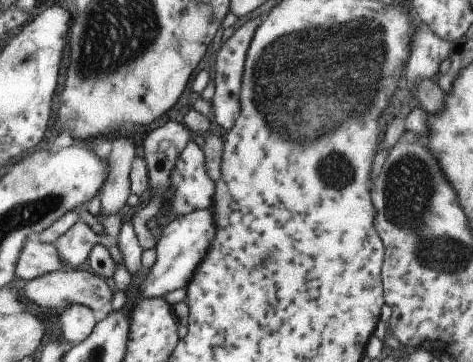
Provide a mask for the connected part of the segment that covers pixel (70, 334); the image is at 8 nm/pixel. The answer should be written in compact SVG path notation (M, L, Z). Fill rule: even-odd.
M68 305L58 317L60 339L73 344L83 341L95 327L93 311L84 305Z

